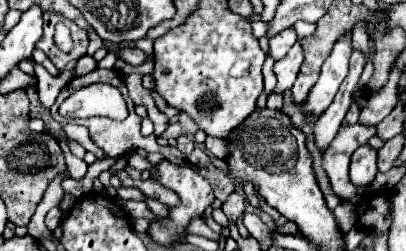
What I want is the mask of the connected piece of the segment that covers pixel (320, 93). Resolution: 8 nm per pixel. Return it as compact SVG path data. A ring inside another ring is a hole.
M343 36L335 44L329 58L325 60L325 64L321 68L321 74L319 74L319 80L309 90L309 96L303 104L303 112L305 112L307 122L313 122L317 116L321 116L329 108L329 104L333 102L333 96L337 94L337 88L341 86L341 82L347 76L349 56L351 56L351 38Z

